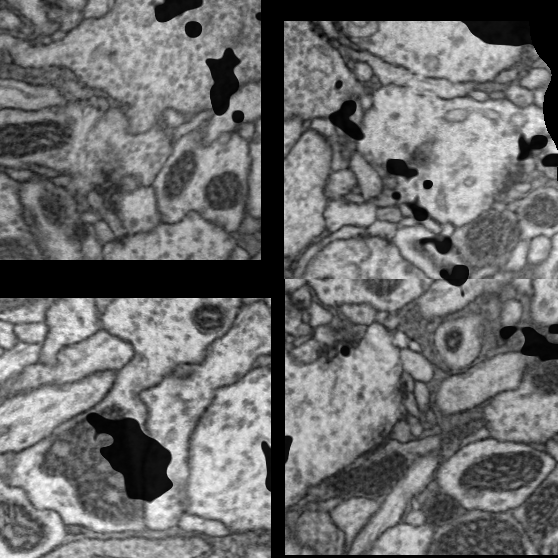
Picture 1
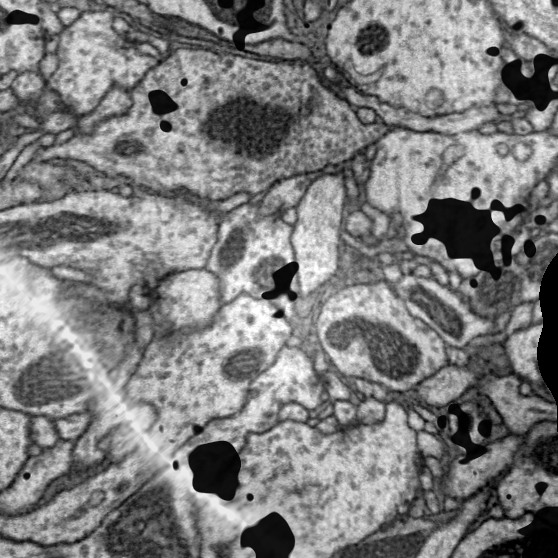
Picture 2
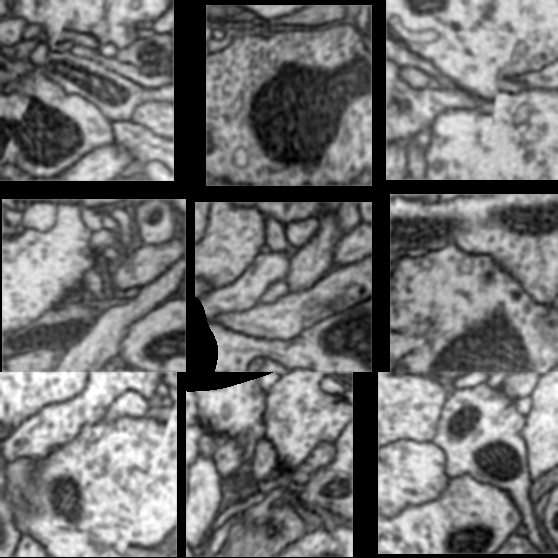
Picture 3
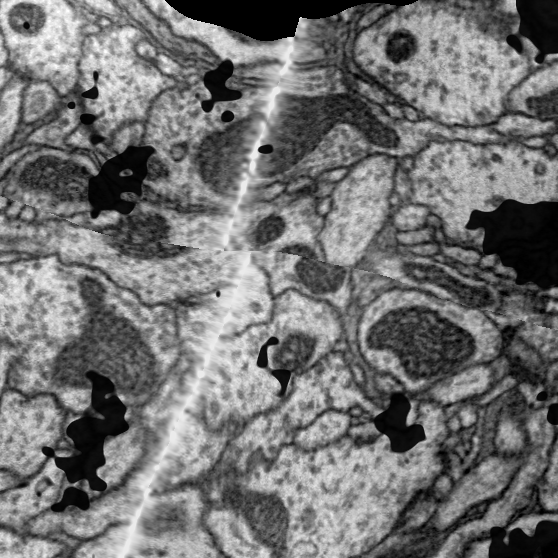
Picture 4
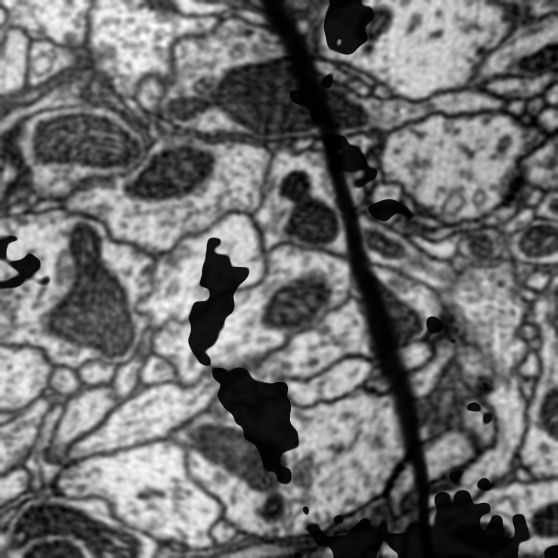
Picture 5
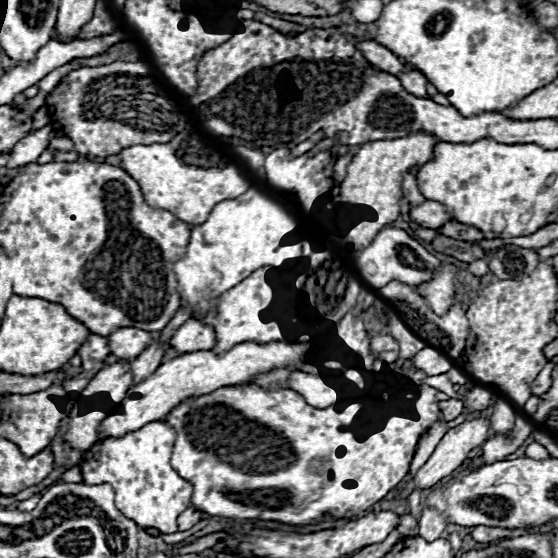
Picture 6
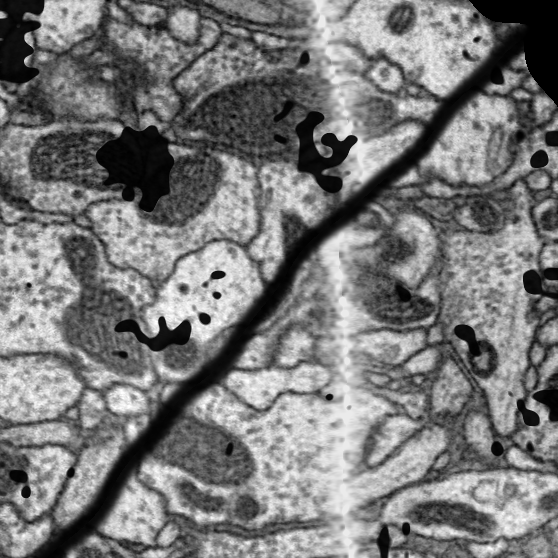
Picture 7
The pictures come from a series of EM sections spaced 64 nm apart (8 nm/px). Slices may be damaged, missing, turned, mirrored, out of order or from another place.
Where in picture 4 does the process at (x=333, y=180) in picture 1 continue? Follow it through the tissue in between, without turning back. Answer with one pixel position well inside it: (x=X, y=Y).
(x=412, y=217)

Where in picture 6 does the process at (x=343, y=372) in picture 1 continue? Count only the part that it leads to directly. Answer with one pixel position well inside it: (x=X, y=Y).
(x=265, y=456)

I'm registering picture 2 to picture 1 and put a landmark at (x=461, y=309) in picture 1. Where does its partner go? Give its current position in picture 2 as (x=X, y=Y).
(x=472, y=390)

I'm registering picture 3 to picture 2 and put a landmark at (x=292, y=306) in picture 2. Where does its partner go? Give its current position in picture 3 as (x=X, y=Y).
(x=520, y=494)

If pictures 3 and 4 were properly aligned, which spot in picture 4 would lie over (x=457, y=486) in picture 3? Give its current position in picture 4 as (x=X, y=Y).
(x=279, y=303)

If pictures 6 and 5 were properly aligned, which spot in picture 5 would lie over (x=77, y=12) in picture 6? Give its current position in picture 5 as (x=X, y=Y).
(x=11, y=62)

